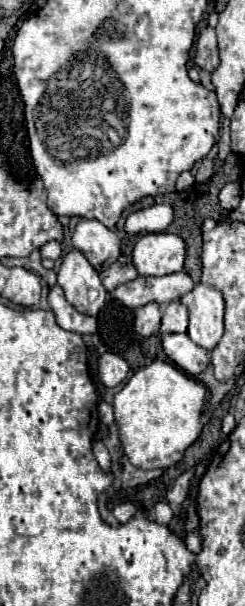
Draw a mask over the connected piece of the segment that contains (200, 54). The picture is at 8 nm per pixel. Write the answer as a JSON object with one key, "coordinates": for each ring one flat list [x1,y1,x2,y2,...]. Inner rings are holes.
{"coordinates":[[204,28,198,36,196,44,196,66,200,66,206,72,214,72,214,68,220,64,218,58,218,44,216,44,216,32,212,28]]}

